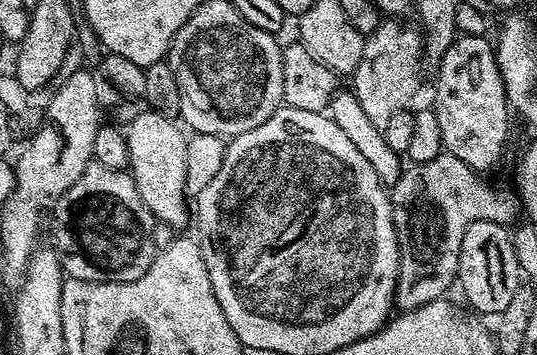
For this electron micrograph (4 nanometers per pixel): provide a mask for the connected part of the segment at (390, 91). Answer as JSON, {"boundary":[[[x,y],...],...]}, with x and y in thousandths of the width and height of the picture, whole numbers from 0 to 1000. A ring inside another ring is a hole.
{"boundary":[[[743,51],[715,54],[678,110],[672,175],[663,186],[657,256],[672,310],[695,355],[713,361],[724,330],[760,301],[758,290],[780,259],[784,172],[788,163],[788,104],[778,76],[764,79]]]}

